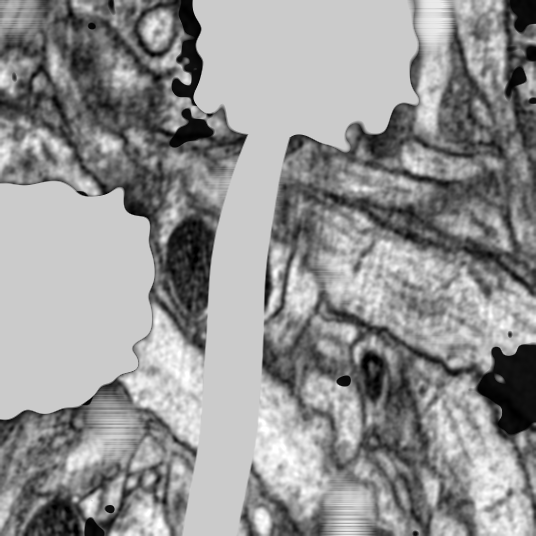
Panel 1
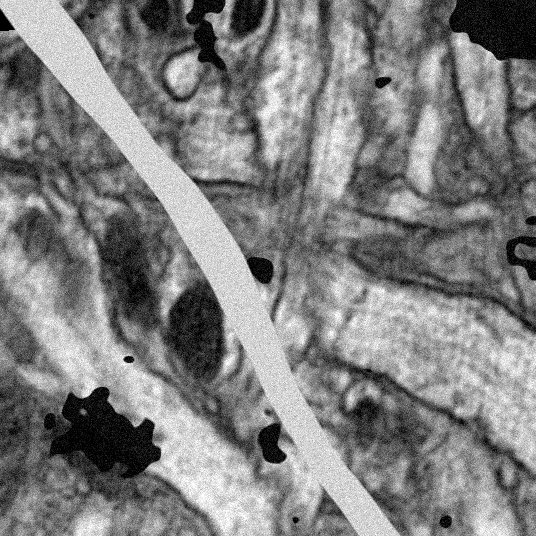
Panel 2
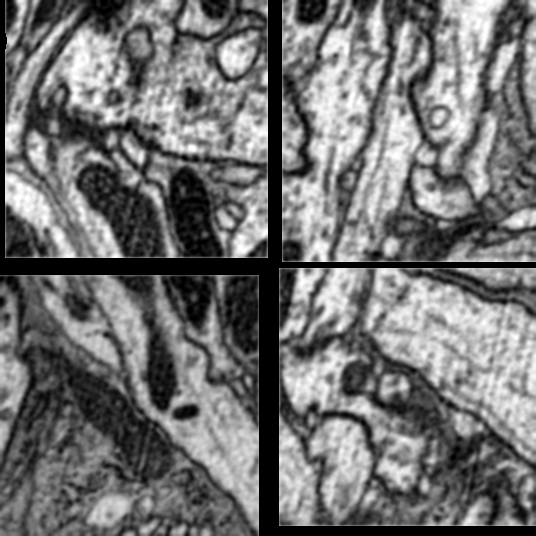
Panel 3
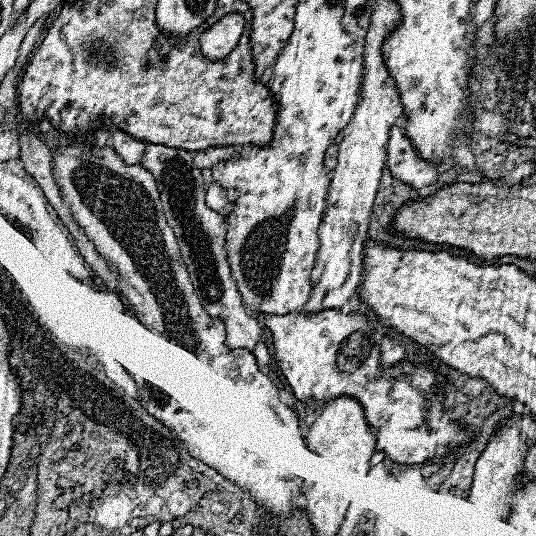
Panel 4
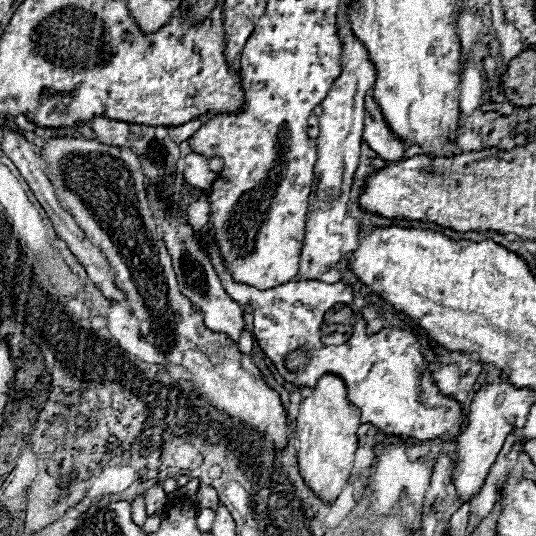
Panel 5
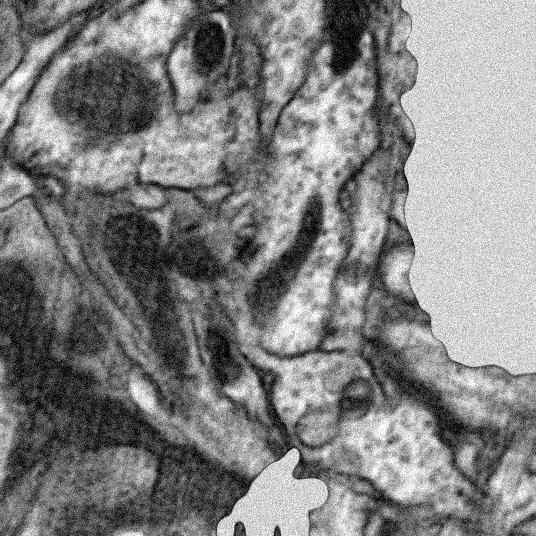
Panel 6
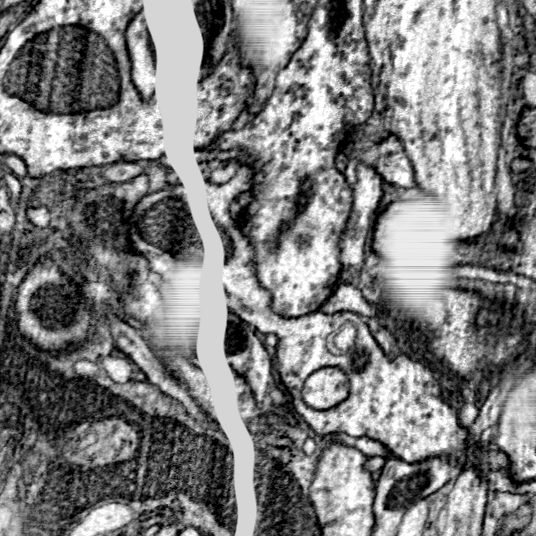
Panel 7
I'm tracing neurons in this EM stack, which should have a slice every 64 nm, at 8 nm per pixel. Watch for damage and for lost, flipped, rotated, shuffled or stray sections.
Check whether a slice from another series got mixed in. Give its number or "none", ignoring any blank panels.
none

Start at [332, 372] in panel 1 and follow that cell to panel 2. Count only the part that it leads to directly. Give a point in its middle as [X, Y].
[297, 467]

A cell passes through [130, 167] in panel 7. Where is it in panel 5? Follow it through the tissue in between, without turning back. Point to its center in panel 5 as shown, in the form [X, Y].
[113, 134]

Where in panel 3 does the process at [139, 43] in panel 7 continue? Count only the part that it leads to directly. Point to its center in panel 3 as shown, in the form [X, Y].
[212, 3]

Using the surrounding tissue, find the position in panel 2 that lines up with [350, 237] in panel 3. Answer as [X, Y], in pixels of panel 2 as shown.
[301, 245]

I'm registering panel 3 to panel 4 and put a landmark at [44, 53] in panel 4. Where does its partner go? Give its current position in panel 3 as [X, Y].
[57, 64]

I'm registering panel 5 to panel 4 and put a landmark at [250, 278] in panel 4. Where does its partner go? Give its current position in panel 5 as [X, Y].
[231, 255]

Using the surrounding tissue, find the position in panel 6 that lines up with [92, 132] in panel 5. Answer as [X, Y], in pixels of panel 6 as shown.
[123, 192]

